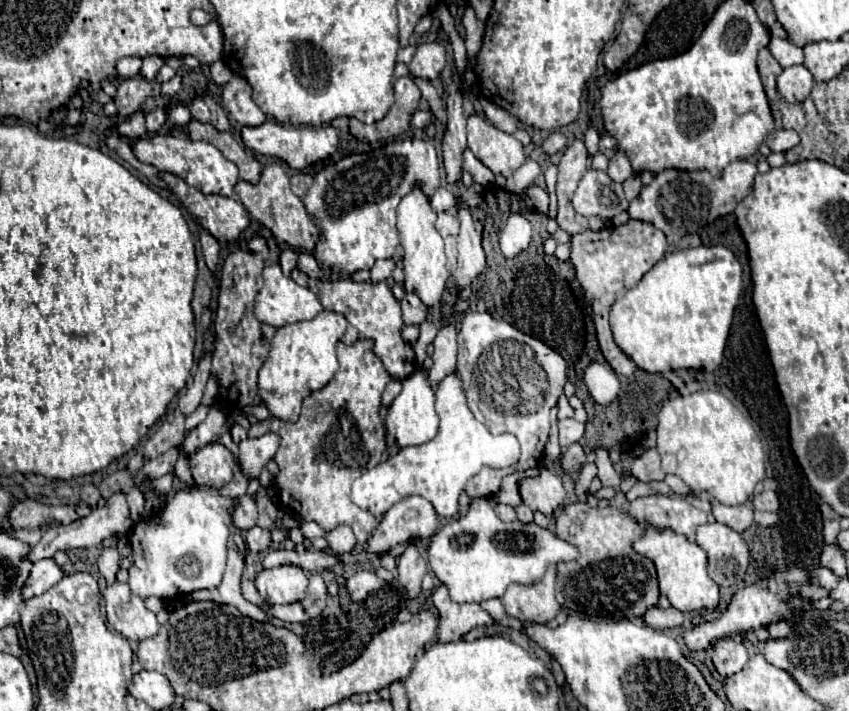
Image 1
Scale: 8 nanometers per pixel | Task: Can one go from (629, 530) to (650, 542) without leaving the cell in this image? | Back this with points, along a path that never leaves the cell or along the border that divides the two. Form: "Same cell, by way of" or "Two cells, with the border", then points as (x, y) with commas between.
Two cells, with the border (644, 526), (642, 537), (636, 540), (632, 546), (638, 554), (646, 556), (646, 558), (649, 558), (654, 563), (659, 582), (659, 595)

